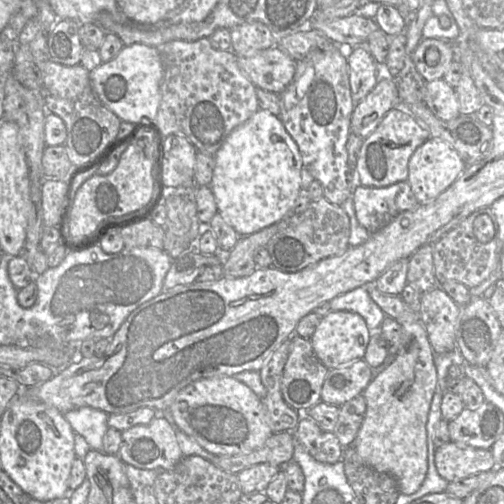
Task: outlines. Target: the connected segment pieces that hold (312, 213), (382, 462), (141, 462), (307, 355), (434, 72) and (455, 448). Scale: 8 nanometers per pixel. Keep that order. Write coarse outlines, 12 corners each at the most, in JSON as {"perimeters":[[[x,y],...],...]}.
{"perimeters":[[[324,196],[277,222],[272,267],[297,272],[349,248],[350,221]],[[421,321],[362,392],[352,446],[400,493],[428,470],[437,374]],[[161,415],[121,432],[125,464],[170,470],[183,458]],[[290,337],[281,393],[296,411],[320,400],[329,371],[310,339]],[[422,39],[411,54],[426,82],[443,79],[451,42]],[[452,441],[435,448],[454,482],[496,468],[491,449]]]}

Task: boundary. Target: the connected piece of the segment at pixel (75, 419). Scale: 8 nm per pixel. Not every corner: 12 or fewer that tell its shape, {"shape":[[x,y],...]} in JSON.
{"shape":[[80,407],[64,414],[92,450],[103,452],[107,413]]}

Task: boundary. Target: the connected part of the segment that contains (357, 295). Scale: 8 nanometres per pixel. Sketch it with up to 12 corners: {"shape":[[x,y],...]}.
{"shape":[[367,286],[329,301],[331,311],[359,314],[368,330],[380,331],[386,317]]}

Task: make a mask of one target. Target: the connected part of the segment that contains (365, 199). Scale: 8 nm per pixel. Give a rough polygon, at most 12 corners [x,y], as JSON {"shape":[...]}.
{"shape":[[407,181],[356,185],[356,218],[370,234],[419,205]]}

